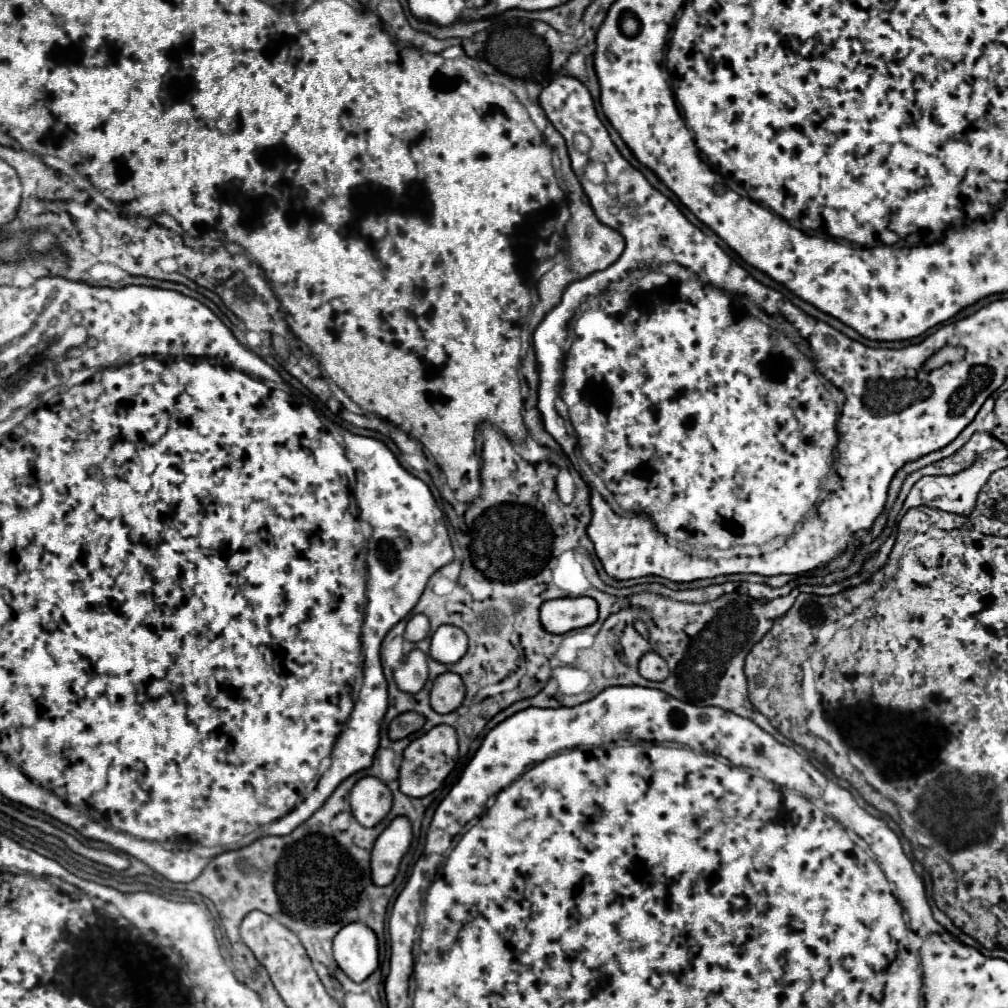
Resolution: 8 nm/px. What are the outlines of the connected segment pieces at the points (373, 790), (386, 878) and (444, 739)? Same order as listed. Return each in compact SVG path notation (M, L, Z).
M362 777L350 791L350 807L360 825L374 827L390 811L392 793L380 779Z
M396 817L380 833L372 849L372 881L376 885L390 885L398 873L398 865L412 841L412 827L408 817Z
M436 725L428 733L416 737L406 749L404 759L400 765L400 791L408 797L426 797L436 791L442 781L450 775L458 761L458 735L456 729L450 725Z

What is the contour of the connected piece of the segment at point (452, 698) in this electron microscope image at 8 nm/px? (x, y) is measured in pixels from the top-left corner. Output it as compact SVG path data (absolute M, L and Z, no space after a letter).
M442 673L430 691L430 705L436 713L452 713L462 705L464 683L456 673Z

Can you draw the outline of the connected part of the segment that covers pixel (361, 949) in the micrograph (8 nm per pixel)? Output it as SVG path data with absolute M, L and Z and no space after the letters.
M356 921L334 937L334 959L356 983L364 981L378 967L378 941L372 929Z

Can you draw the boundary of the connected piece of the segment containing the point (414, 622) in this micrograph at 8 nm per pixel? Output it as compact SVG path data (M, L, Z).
M412 615L408 625L406 625L406 631L404 631L404 639L406 641L412 641L412 643L418 643L422 641L430 631L430 621L426 615Z

